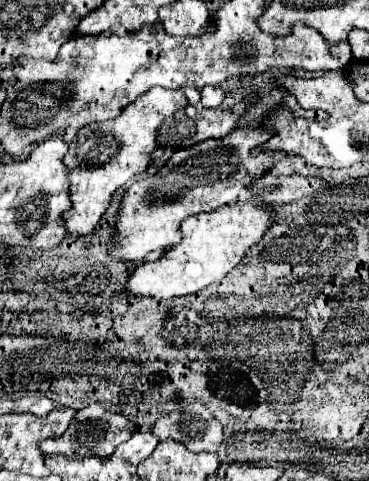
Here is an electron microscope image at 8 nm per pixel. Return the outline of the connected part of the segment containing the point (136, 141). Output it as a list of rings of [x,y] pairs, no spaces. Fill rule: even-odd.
[[[154,87],[130,103],[130,107],[126,107],[118,119],[90,123],[78,131],[64,157],[72,201],[72,207],[62,213],[66,235],[82,237],[94,231],[102,213],[110,205],[112,195],[132,177],[146,171],[146,167],[152,163],[150,153],[156,147],[156,127],[168,115],[174,115],[186,105],[188,101],[182,91],[166,91],[164,87]]]

